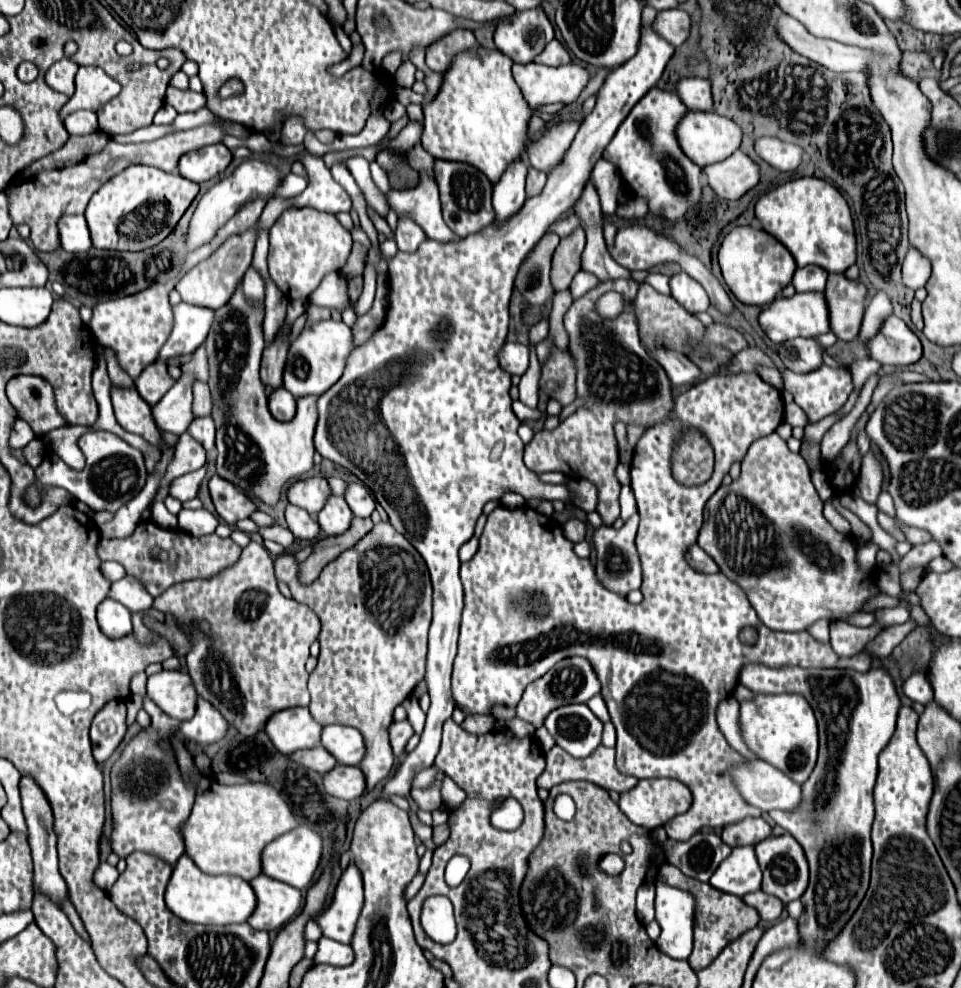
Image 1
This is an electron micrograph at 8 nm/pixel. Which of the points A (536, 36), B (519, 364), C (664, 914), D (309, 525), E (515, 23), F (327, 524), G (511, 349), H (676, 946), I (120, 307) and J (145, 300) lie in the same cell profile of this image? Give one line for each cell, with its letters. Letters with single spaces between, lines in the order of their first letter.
A E
B G
C H
D
F
I J

